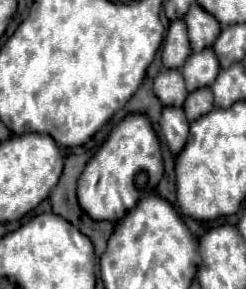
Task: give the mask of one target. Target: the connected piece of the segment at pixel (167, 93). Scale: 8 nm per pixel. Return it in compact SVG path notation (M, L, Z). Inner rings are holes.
M161 70L155 76L153 90L163 106L181 106L187 98L187 90L179 70Z

